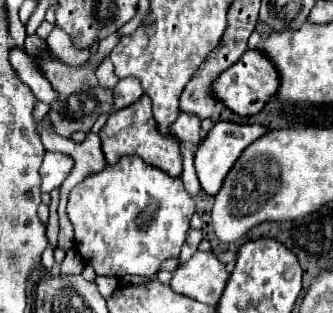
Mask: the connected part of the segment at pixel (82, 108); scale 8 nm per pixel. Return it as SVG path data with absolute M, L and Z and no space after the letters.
M114 33L101 40L97 54L91 54L89 60L85 64L77 66L77 68L61 62L59 58L55 58L55 54L51 54L51 60L45 60L39 66L41 74L51 82L51 86L59 94L59 100L49 104L49 112L47 112L47 118L53 124L55 134L69 138L73 132L79 132L79 130L89 132L99 114L113 110L113 92L109 88L99 86L99 82L95 78L95 68L103 62L103 58L109 54L109 50L112 50L117 45L120 38L121 36L118 33Z

